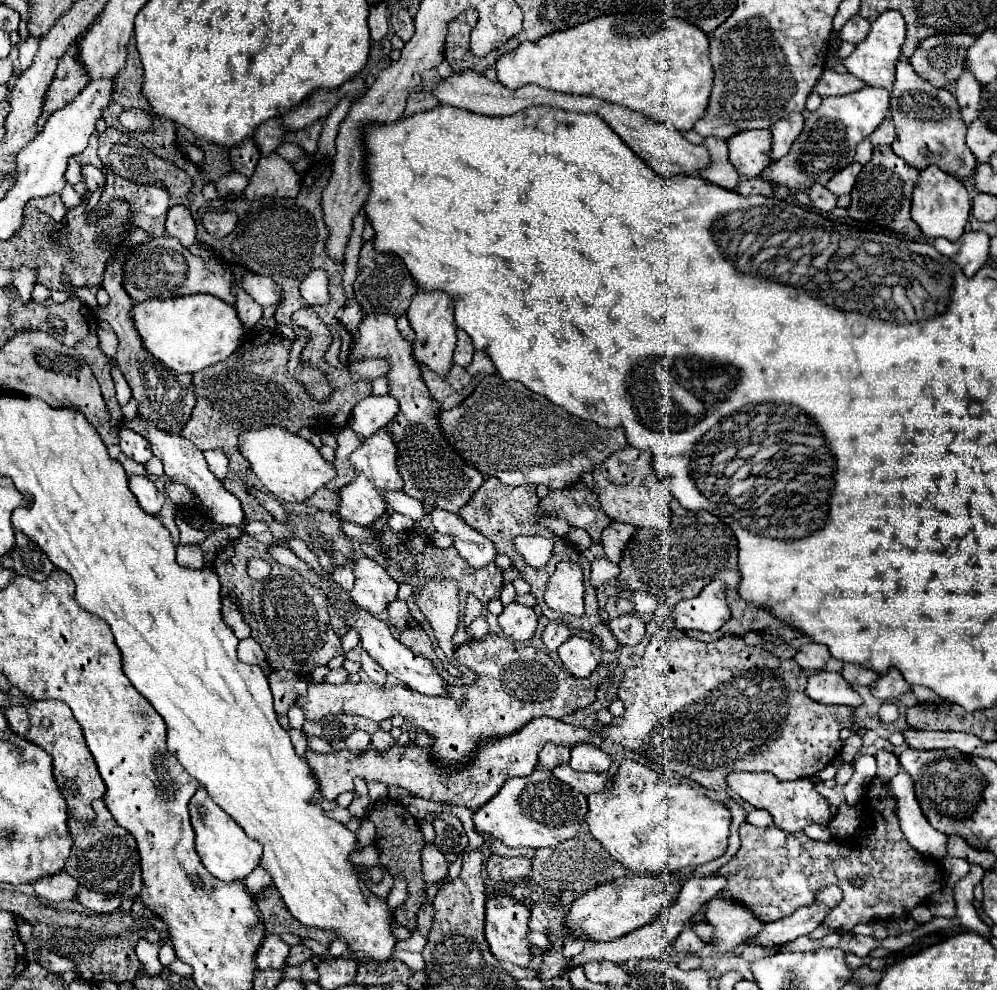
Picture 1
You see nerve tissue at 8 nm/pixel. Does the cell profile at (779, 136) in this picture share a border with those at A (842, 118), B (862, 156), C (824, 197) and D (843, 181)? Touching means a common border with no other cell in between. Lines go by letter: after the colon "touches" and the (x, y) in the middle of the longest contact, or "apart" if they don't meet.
A: touches (795, 140)
B: apart
C: apart
D: apart

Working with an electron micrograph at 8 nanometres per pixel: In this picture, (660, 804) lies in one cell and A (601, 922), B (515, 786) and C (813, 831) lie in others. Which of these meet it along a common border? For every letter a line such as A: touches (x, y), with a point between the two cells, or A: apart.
A: touches (660, 873)
B: touches (587, 809)
C: apart

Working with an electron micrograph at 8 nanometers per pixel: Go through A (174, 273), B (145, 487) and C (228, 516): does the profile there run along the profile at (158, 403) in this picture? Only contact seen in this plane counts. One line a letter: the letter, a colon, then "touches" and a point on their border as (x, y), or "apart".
A: touches (124, 287)
B: apart
C: touches (157, 426)

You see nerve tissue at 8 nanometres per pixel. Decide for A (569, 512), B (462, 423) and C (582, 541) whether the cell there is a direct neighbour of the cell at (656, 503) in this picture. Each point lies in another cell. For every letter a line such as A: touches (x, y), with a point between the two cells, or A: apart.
A: touches (600, 507)
B: touches (607, 457)
C: apart

